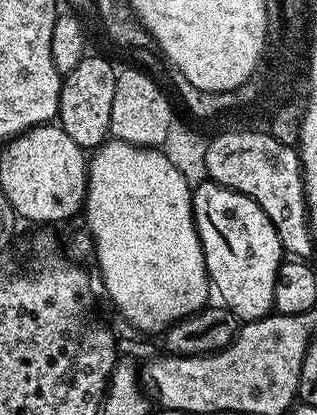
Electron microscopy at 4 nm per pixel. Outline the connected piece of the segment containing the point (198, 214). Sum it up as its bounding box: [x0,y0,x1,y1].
[192,181,284,323]

